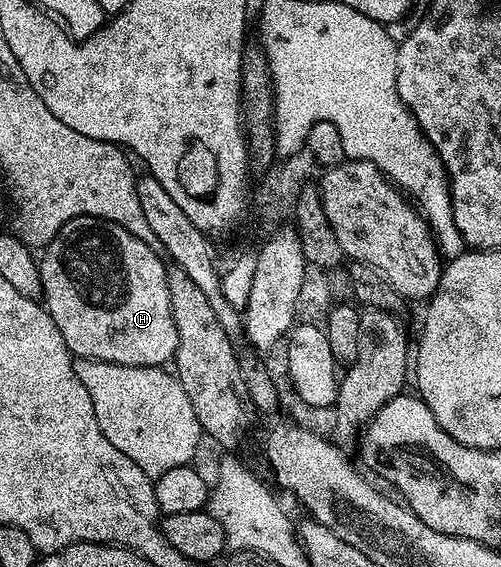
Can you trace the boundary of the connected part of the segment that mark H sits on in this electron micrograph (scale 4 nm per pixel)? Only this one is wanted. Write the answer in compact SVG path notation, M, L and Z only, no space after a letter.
M101 217L68 219L68 223L64 223L64 227L60 227L56 236L41 250L38 261L41 300L71 354L78 359L87 357L128 367L162 367L173 362L178 349L178 331L168 295L167 272L167 262L154 253L152 247L124 231L124 227Z

